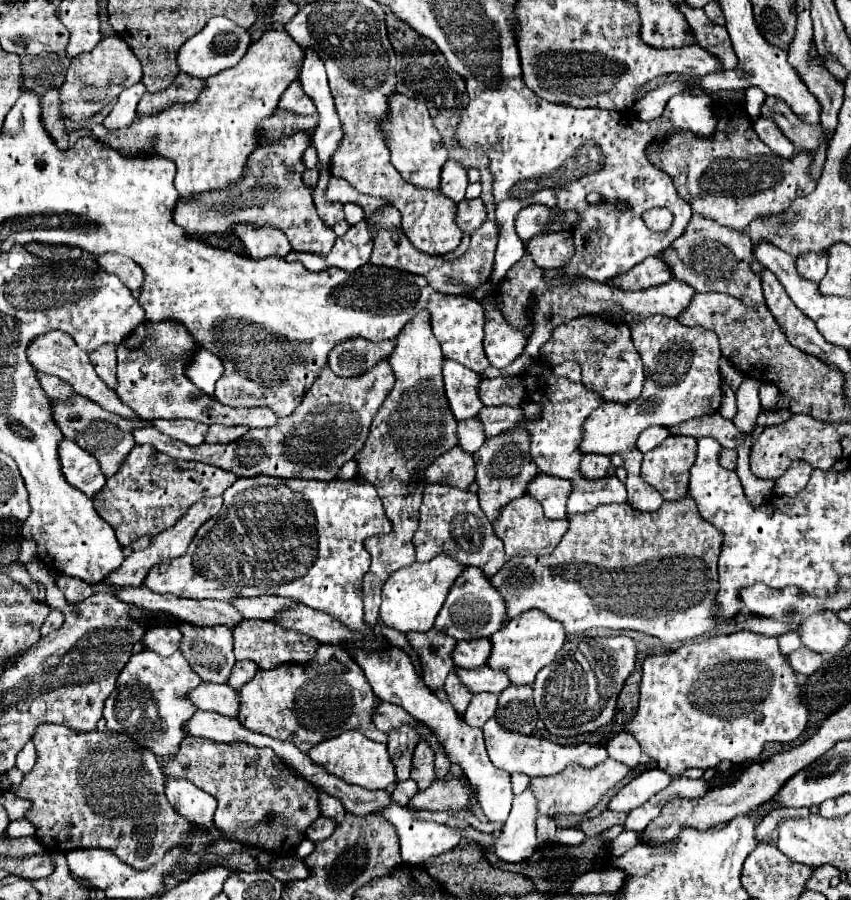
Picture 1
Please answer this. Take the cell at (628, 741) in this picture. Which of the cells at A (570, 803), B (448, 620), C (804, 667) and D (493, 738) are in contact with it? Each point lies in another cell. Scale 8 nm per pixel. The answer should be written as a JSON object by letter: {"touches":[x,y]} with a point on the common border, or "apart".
{"A":{"touches":[620,762]},"B":"apart","C":"apart","D":{"touches":[606,750]}}

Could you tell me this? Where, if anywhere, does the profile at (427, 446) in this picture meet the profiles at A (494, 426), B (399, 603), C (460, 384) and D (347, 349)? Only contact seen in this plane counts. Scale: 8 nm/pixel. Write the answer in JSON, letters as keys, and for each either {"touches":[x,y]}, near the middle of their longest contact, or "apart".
{"A":"apart","B":{"touches":[384,584]},"C":{"touches":[445,395]},"D":{"touches":[393,349]}}

